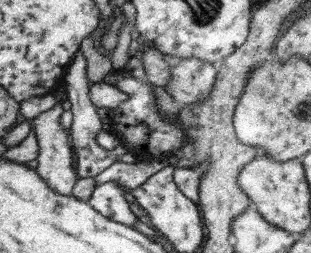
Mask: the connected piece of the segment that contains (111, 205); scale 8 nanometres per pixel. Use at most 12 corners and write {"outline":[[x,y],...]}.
{"outline":[[114,182],[96,184],[87,204],[133,229],[137,218]]}

